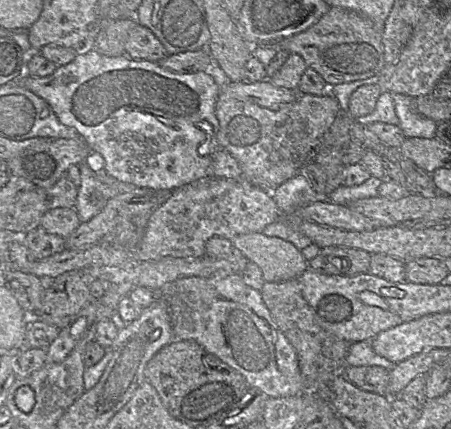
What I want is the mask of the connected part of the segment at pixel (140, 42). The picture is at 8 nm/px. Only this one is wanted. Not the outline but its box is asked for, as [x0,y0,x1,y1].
[125,23,168,62]

